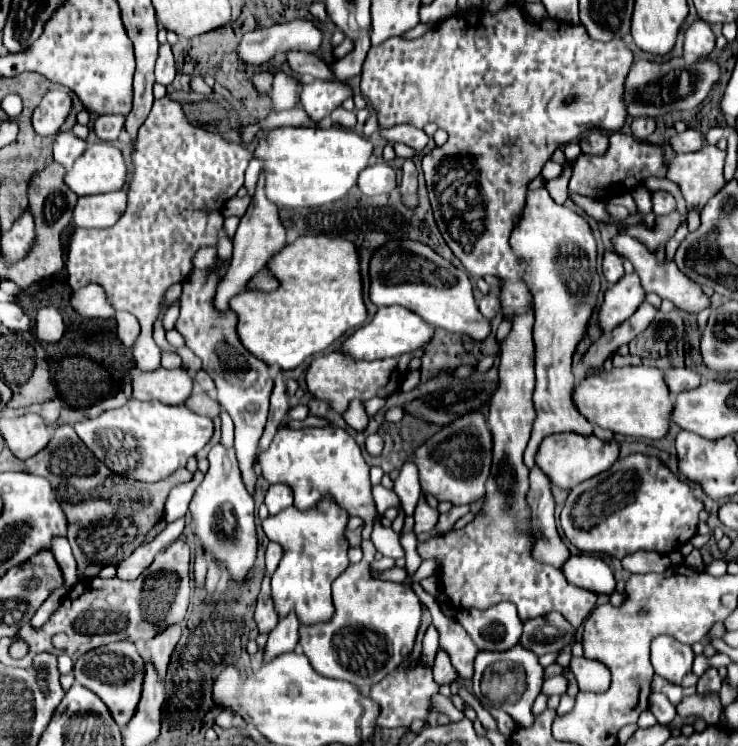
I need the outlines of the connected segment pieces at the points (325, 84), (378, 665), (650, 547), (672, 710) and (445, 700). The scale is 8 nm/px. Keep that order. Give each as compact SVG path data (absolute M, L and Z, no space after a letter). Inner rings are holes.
M311 81L303 85L299 99L309 119L319 125L351 95L351 89L345 87L341 81Z
M364 540L361 542L362 560L350 564L332 583L333 617L299 627L299 643L317 673L349 681L361 689L379 683L385 675L409 661L423 615L421 601L409 585L375 581L371 576L370 560L377 551L373 545L364 546L363 543Z
M629 453L611 469L571 489L561 511L561 527L577 549L623 559L635 551L677 551L697 533L701 511L703 503L693 497L689 483L681 481L661 459Z
M652 694L650 698L650 710L655 715L658 723L669 725L677 715L676 707L664 694Z
M441 695L431 697L431 713L445 713L451 721L463 719L463 713L449 701L449 697L441 697Z

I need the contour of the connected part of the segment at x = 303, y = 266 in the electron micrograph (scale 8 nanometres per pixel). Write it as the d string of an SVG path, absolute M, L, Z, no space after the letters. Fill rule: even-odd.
M323 235L299 237L271 257L267 271L279 279L277 289L245 289L229 299L231 311L237 315L241 345L263 363L279 365L283 371L295 369L309 355L327 349L345 331L365 323L359 261L351 241Z

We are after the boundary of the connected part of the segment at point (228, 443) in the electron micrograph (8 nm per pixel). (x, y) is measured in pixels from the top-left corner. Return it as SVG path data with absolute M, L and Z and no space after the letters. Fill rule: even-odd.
M222 409L220 413L220 419L221 419L221 440L220 442L224 445L224 447L227 447L227 449L230 449L233 447L234 443L234 424L229 416L229 414Z

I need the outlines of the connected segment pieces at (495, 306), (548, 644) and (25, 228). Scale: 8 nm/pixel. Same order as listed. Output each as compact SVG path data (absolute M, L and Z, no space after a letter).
M489 293L489 295L481 297L481 301L477 305L479 305L479 311L483 313L483 317L487 317L487 319L493 319L495 315L499 315L499 309L501 309L495 293Z
M547 613L523 621L523 633L519 645L537 655L559 653L563 647L571 643L575 633L577 629L561 613Z
M25 211L25 215L19 221L15 221L15 225L7 233L1 235L1 251L7 263L15 263L23 255L27 255L27 249L31 249L33 237L35 237L33 217L29 211Z

